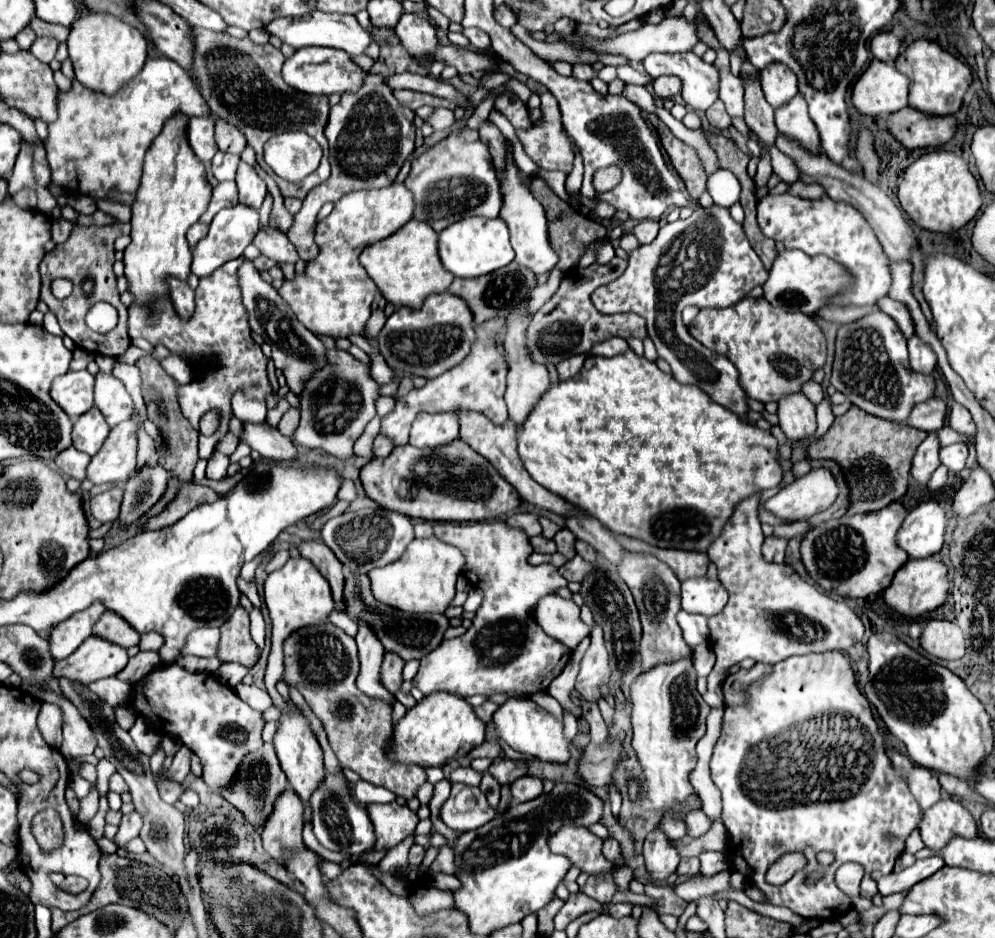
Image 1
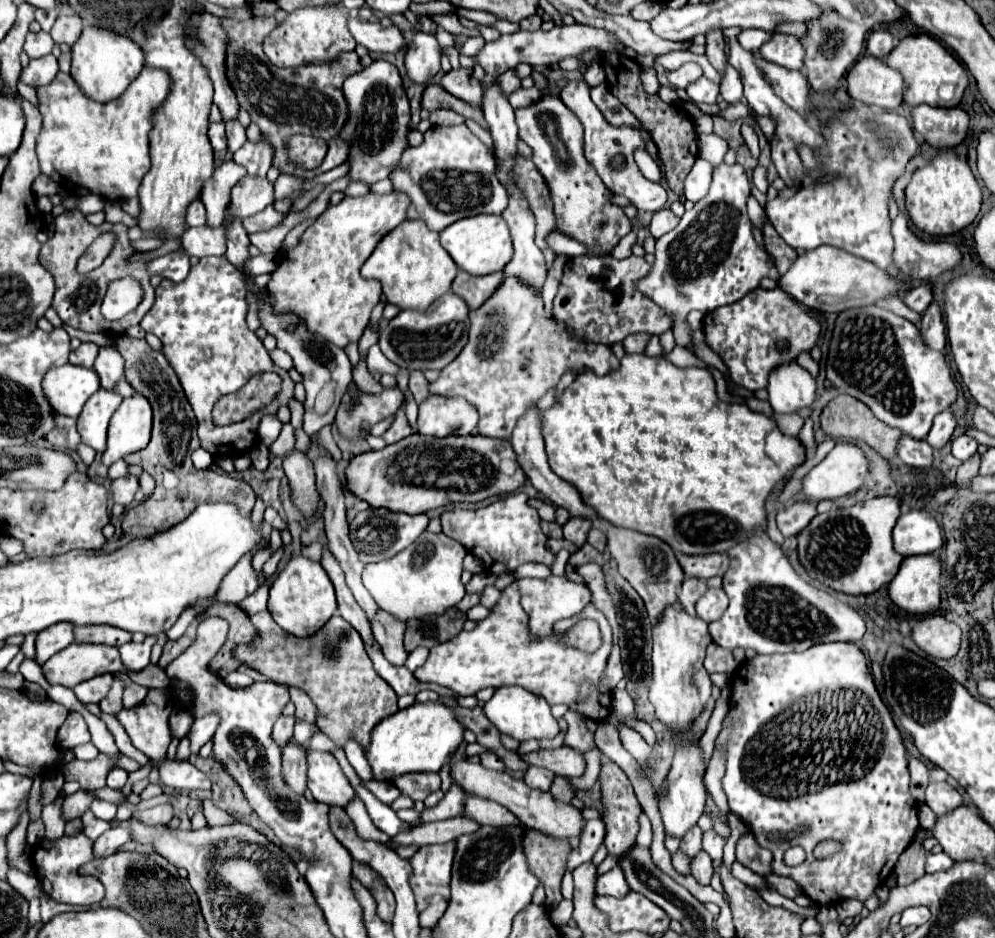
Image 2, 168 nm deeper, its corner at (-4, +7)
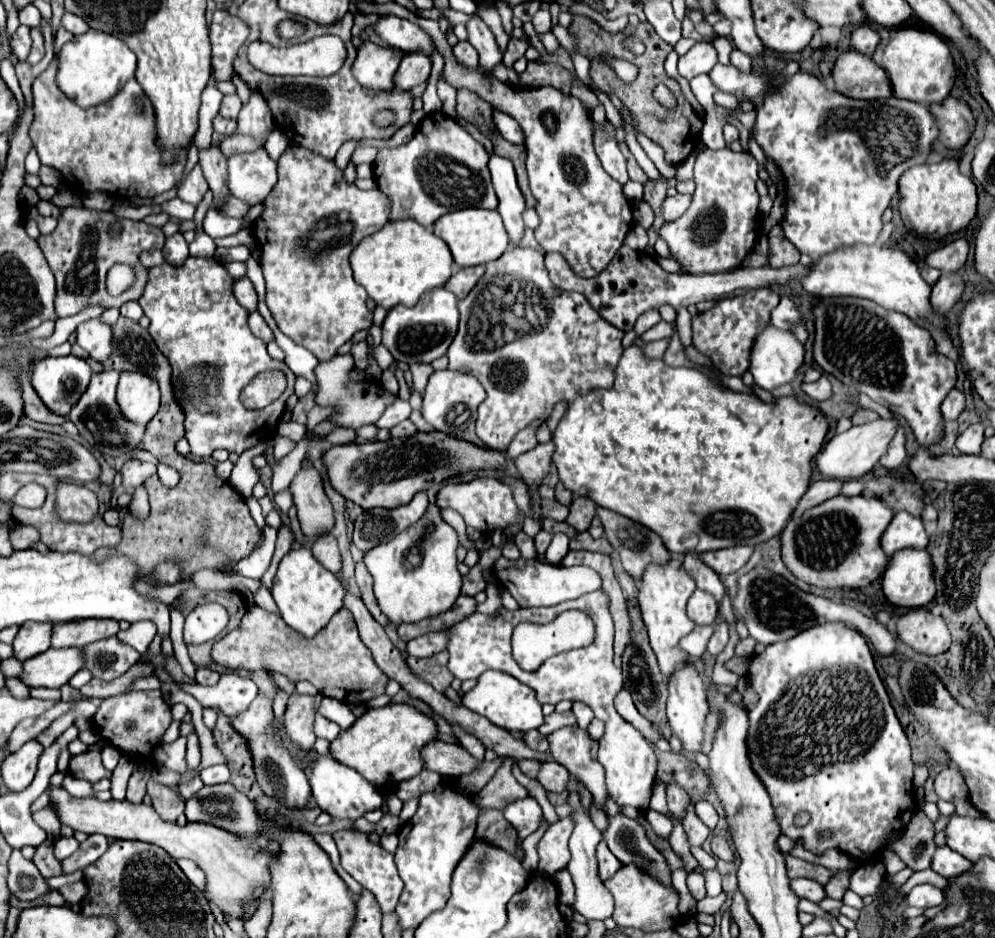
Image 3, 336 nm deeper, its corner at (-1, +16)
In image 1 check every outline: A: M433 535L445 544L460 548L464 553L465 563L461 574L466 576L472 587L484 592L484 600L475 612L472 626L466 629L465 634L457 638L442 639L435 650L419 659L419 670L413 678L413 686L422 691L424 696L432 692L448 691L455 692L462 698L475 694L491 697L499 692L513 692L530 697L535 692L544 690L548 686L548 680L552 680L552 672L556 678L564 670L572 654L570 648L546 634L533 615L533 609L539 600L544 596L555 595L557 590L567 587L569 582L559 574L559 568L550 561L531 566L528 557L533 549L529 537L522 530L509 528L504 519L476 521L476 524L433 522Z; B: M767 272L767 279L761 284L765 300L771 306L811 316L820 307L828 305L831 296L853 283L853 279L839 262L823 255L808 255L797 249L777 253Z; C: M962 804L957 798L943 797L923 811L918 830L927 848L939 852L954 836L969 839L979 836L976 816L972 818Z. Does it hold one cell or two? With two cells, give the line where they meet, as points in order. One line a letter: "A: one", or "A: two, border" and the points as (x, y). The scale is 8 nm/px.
A: one
B: one
C: one

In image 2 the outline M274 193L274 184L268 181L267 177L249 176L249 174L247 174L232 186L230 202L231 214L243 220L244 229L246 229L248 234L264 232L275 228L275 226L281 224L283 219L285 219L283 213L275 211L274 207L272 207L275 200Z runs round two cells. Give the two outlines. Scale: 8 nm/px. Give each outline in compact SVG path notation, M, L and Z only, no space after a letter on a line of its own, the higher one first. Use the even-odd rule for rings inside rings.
M247 174L232 186L231 214L244 220L274 204L274 184L267 177Z
M270 205L265 207L264 210L259 211L259 213L244 218L243 226L248 234L253 234L275 228L275 226L283 222L283 219L285 219L285 215L275 211L274 207Z

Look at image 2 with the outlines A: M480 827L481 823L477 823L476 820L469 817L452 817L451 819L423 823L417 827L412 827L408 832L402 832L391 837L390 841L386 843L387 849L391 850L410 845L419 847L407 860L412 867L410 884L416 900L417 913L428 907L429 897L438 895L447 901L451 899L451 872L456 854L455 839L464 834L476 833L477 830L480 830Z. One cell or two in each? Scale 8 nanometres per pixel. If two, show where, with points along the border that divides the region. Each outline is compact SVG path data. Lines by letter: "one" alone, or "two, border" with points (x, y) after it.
A: two, border (454, 840), (425, 844), (419, 848)

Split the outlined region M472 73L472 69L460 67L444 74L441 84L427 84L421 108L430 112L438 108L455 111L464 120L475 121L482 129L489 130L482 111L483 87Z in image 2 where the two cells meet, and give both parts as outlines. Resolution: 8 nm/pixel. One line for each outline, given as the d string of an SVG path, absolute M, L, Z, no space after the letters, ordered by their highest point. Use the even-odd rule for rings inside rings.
M464 67L452 69L441 78L441 86L460 100L473 104L474 107L482 107L483 87L472 73L472 69Z
M429 83L425 87L422 95L422 109L430 112L440 109L448 109L455 111L464 117L464 120L475 121L482 129L489 130L489 125L484 118L482 107L474 107L473 104L468 104L459 97L453 96L448 93L441 84Z

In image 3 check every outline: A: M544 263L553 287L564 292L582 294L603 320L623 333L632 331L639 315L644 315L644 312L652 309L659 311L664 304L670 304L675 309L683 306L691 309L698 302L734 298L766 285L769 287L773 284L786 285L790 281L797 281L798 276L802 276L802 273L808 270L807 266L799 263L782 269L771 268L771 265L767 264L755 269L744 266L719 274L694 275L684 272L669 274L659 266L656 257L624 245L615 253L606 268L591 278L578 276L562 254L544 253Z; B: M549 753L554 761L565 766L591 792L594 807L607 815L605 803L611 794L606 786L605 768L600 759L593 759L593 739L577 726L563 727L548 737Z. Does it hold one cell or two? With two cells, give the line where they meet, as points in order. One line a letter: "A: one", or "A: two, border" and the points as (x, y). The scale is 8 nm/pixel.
A: one
B: one

